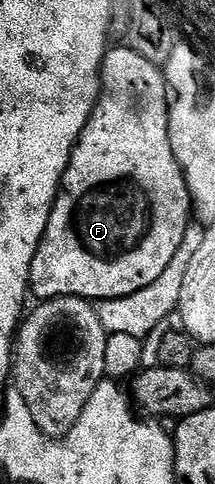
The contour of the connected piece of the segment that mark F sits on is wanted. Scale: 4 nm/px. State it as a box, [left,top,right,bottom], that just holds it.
[28,45,194,301]

